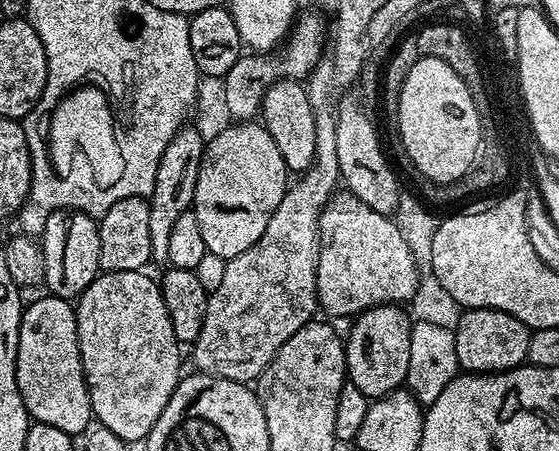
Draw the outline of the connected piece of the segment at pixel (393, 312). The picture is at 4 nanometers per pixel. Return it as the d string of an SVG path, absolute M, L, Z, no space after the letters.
M377 305L353 318L354 326L344 337L346 375L349 384L360 387L365 397L387 397L394 389L405 386L411 324L411 314L402 305Z

